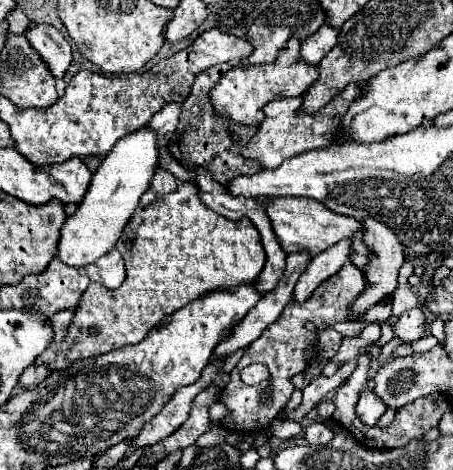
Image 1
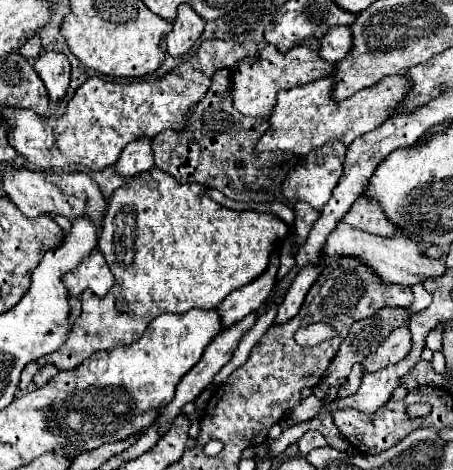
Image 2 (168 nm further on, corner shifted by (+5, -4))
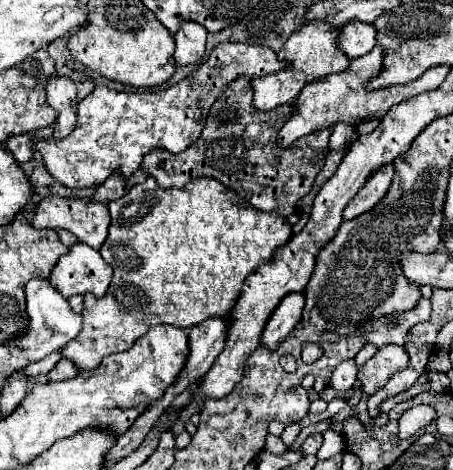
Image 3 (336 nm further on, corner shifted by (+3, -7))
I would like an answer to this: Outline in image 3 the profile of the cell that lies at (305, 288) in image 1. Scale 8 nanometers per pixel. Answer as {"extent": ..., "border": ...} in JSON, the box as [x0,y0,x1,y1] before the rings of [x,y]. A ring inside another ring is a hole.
{"extent":[262,293,304,351],"border":[[[302,293],[286,295],[286,299],[282,299],[282,303],[274,309],[274,315],[270,315],[262,331],[262,345],[266,345],[266,349],[270,351],[276,351],[282,339],[286,339],[300,321],[302,309],[304,309]]]}

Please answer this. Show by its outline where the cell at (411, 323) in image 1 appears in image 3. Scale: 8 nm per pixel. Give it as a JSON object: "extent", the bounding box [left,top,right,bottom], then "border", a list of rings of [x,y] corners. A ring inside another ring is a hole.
{"extent":[358,345,408,395],"border":[[[396,345],[380,347],[378,353],[358,369],[358,381],[362,385],[362,391],[366,395],[372,395],[374,391],[382,389],[396,371],[402,371],[406,367],[408,353],[404,347]]]}

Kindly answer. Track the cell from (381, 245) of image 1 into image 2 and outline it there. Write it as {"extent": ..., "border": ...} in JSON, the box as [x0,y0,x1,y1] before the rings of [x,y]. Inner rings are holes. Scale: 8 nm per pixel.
{"extent":[344,196,396,236],"border":[[[360,196],[356,200],[356,204],[352,204],[352,208],[344,216],[344,222],[350,226],[356,226],[360,230],[366,230],[370,234],[376,234],[376,236],[394,236],[396,234],[396,228],[384,216],[384,210],[380,208],[380,204],[376,204],[374,200],[368,200],[364,196]]]}

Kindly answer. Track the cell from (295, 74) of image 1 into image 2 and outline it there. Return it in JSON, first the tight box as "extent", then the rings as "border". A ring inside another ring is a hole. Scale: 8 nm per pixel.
{"extent":[232,37,334,118],"border":[[[310,37],[302,43],[292,46],[286,54],[280,54],[276,50],[276,46],[268,44],[266,48],[260,50],[260,56],[256,56],[256,60],[240,60],[240,64],[236,64],[236,68],[232,68],[232,102],[234,102],[236,110],[244,116],[268,118],[276,104],[276,94],[280,90],[288,90],[292,86],[302,86],[302,84],[328,76],[332,72],[334,64],[328,64],[320,58],[319,47],[319,40]]]}

